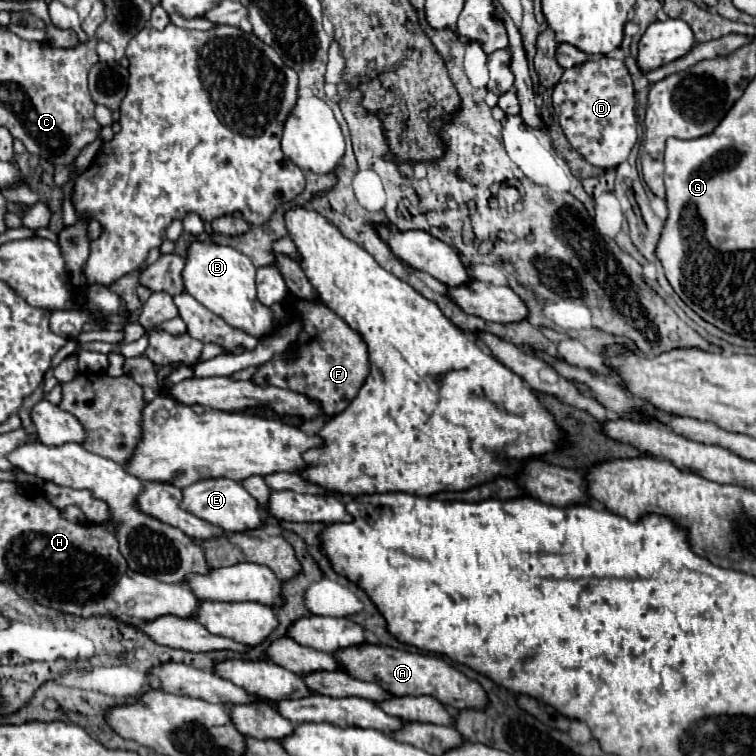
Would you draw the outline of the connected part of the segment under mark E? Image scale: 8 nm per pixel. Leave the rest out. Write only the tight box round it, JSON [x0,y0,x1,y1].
[182,479,264,533]

